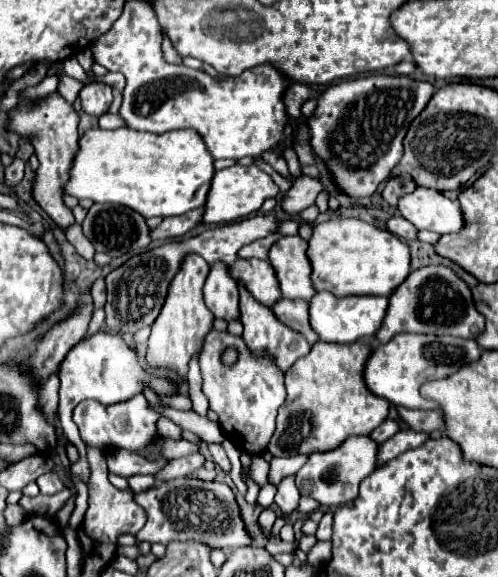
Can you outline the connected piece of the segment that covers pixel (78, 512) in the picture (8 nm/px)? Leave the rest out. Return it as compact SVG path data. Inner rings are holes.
M72 477L72 479L74 479L74 483L76 483L76 487L78 487L78 501L76 501L76 509L74 509L72 519L70 519L68 525L78 527L80 519L82 519L82 515L84 515L84 511L86 511L86 503L88 503L88 487L86 487L80 479L76 479L76 477Z

